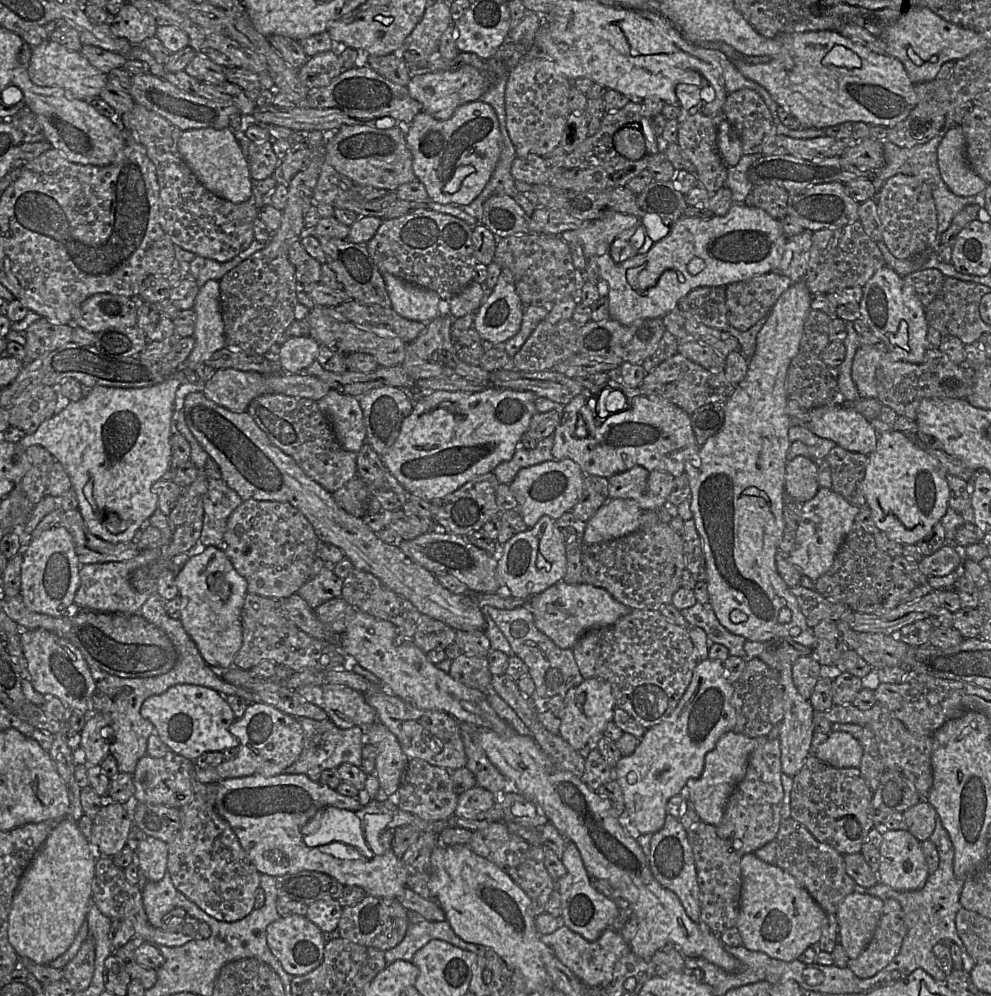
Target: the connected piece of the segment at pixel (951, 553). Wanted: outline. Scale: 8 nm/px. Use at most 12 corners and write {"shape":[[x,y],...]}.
{"shape":[[946,544],[919,562],[927,577],[960,570],[963,553]]}

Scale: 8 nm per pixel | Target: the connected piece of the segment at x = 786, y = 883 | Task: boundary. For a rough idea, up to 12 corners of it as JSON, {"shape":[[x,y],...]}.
{"shape":[[741,856],[745,948],[790,962],[827,914],[792,875]]}

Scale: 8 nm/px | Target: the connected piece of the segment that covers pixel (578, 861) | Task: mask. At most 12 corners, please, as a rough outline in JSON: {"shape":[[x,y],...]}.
{"shape":[[566,841],[556,883],[563,925],[594,942],[620,916]]}

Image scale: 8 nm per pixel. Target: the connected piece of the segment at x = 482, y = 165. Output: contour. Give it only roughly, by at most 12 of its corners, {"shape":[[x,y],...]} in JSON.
{"shape":[[493,107],[405,129],[433,202],[469,205],[502,150]]}

